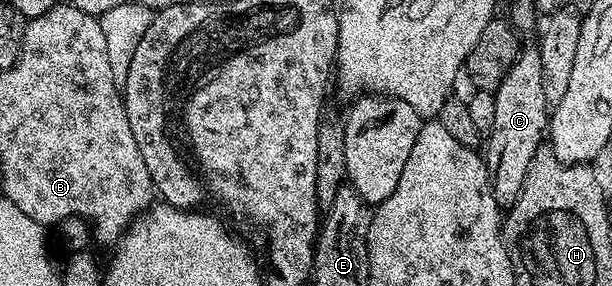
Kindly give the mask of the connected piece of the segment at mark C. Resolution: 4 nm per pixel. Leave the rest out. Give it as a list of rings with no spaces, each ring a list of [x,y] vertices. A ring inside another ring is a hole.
[[[531,44],[518,53],[507,76],[497,85],[495,98],[495,122],[483,146],[485,167],[491,180],[491,188],[498,206],[508,208],[515,204],[527,176],[527,168],[537,150],[542,149],[547,138],[551,107],[543,96],[543,64],[539,60],[537,46]]]

